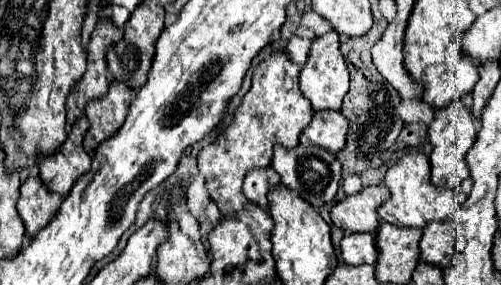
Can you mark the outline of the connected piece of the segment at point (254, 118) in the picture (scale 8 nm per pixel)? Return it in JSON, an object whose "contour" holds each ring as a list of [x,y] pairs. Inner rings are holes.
{"contour":[[[274,54],[268,60],[264,60],[254,70],[252,88],[244,96],[242,104],[238,106],[232,124],[226,128],[226,132],[222,136],[218,136],[214,140],[214,144],[210,144],[210,146],[206,146],[206,148],[200,150],[200,154],[198,154],[198,170],[204,176],[208,196],[216,202],[216,206],[218,206],[218,210],[220,210],[222,216],[234,216],[234,214],[238,214],[248,204],[248,200],[242,194],[244,176],[252,168],[270,168],[270,162],[272,162],[272,154],[274,154],[274,146],[276,144],[282,144],[284,148],[296,148],[300,144],[300,136],[302,136],[304,128],[308,126],[308,122],[312,120],[312,106],[300,94],[298,72],[300,72],[300,68],[294,66],[286,54]]]}

